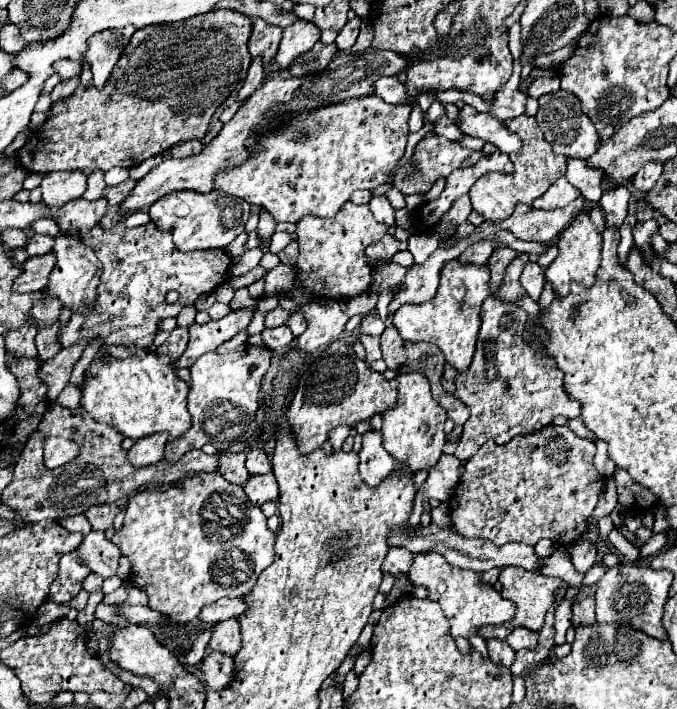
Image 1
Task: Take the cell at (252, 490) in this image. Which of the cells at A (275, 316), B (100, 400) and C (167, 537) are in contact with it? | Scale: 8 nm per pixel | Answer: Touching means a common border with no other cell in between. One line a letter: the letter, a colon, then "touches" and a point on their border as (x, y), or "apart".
A: apart
B: apart
C: touches (248, 499)

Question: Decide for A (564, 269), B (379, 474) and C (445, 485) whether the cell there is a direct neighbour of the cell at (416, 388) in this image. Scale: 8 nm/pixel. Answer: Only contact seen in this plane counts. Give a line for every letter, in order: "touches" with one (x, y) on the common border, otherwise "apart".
A: apart
B: touches (386, 449)
C: touches (436, 463)

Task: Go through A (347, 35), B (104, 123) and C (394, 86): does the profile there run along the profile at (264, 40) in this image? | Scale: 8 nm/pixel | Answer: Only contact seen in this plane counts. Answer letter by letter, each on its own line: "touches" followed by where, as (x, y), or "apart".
A: apart
B: touches (249, 38)
C: apart

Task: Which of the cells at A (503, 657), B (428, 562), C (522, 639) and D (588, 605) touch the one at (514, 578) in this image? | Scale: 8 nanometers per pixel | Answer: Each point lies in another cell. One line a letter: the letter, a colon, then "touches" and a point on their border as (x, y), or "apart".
A: touches (496, 638)
B: touches (505, 622)
C: touches (524, 628)
D: apart

